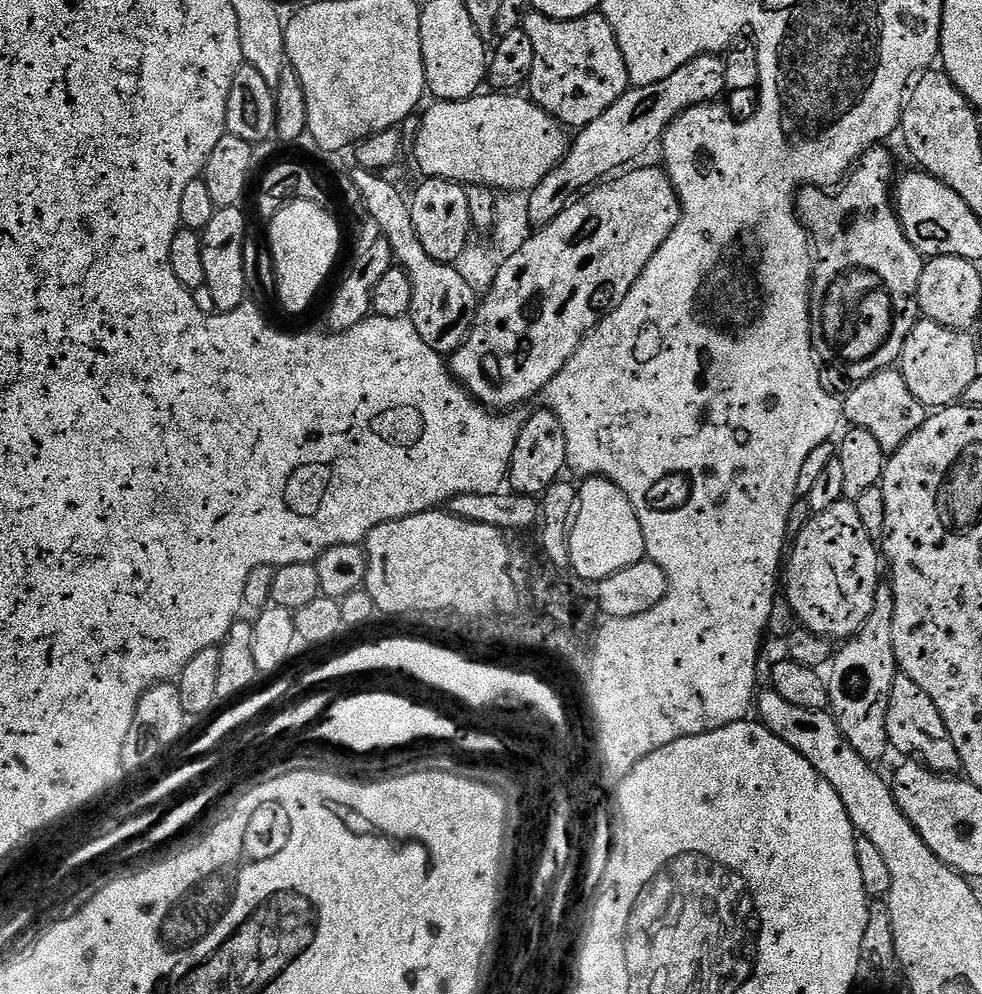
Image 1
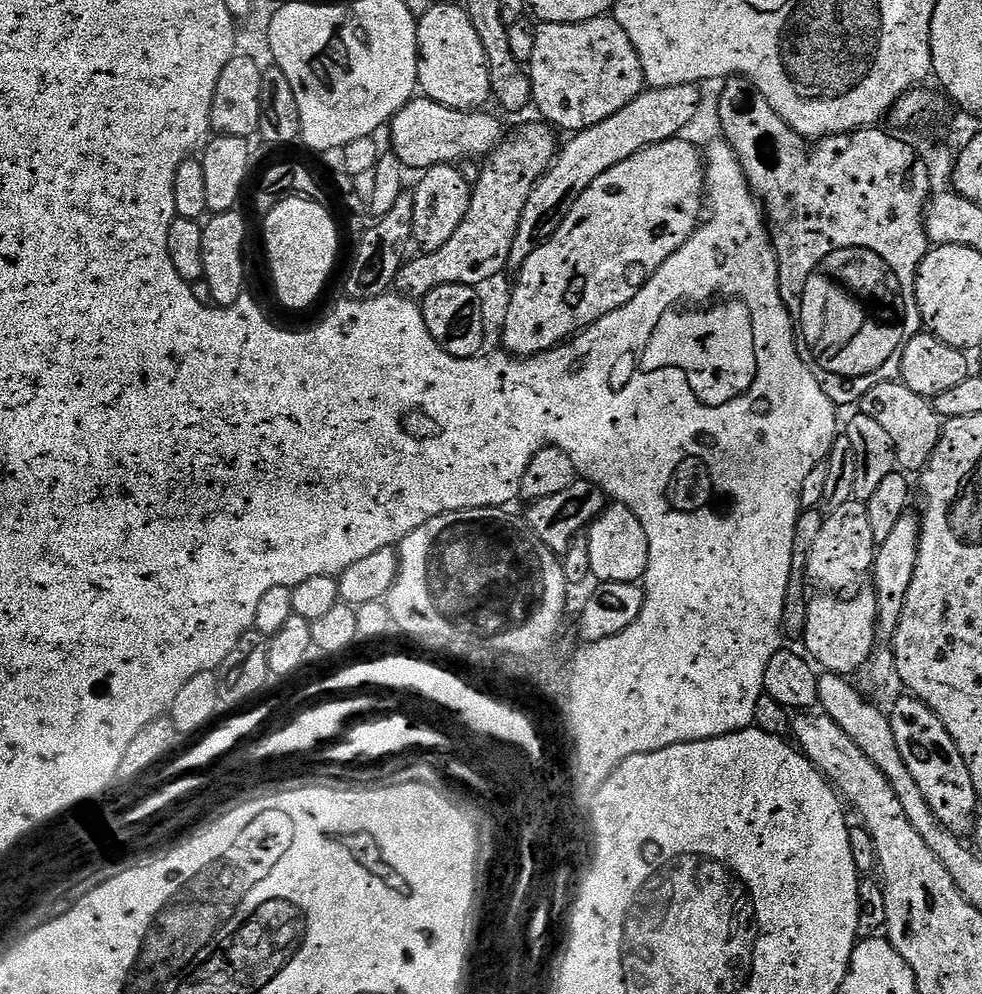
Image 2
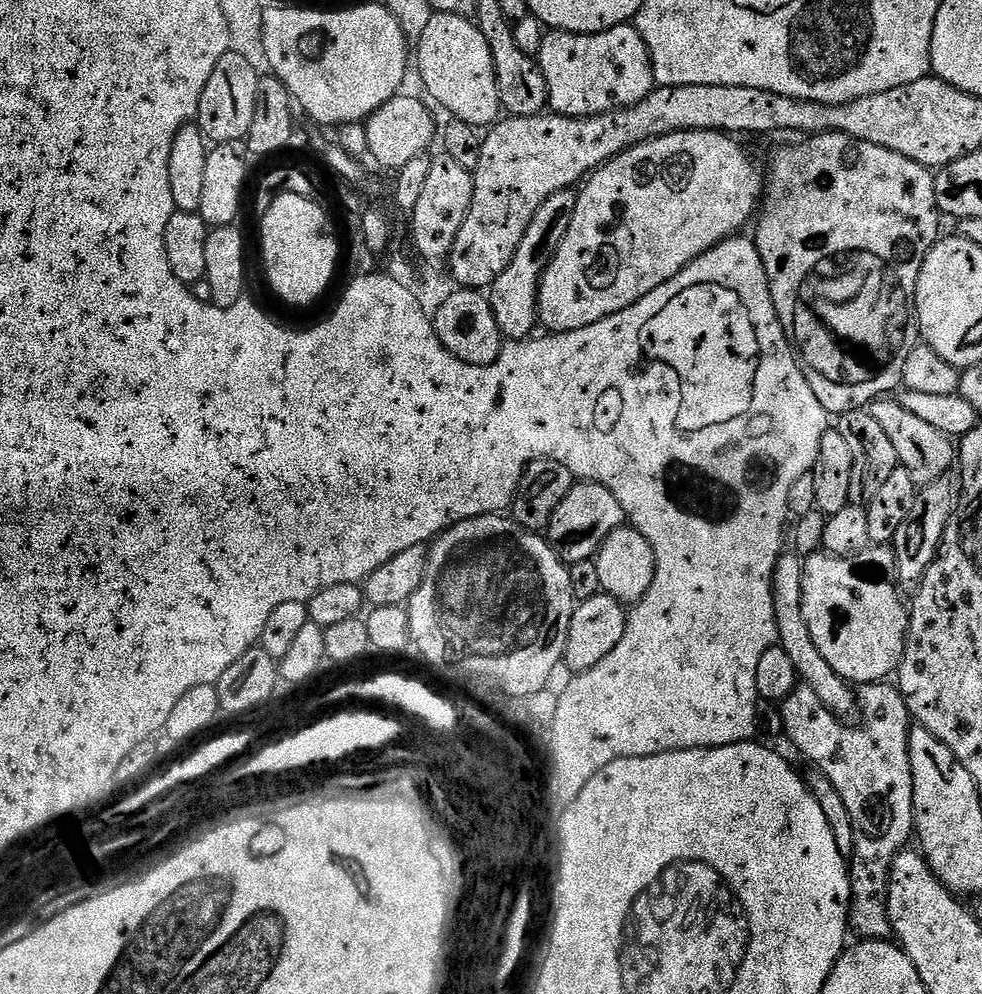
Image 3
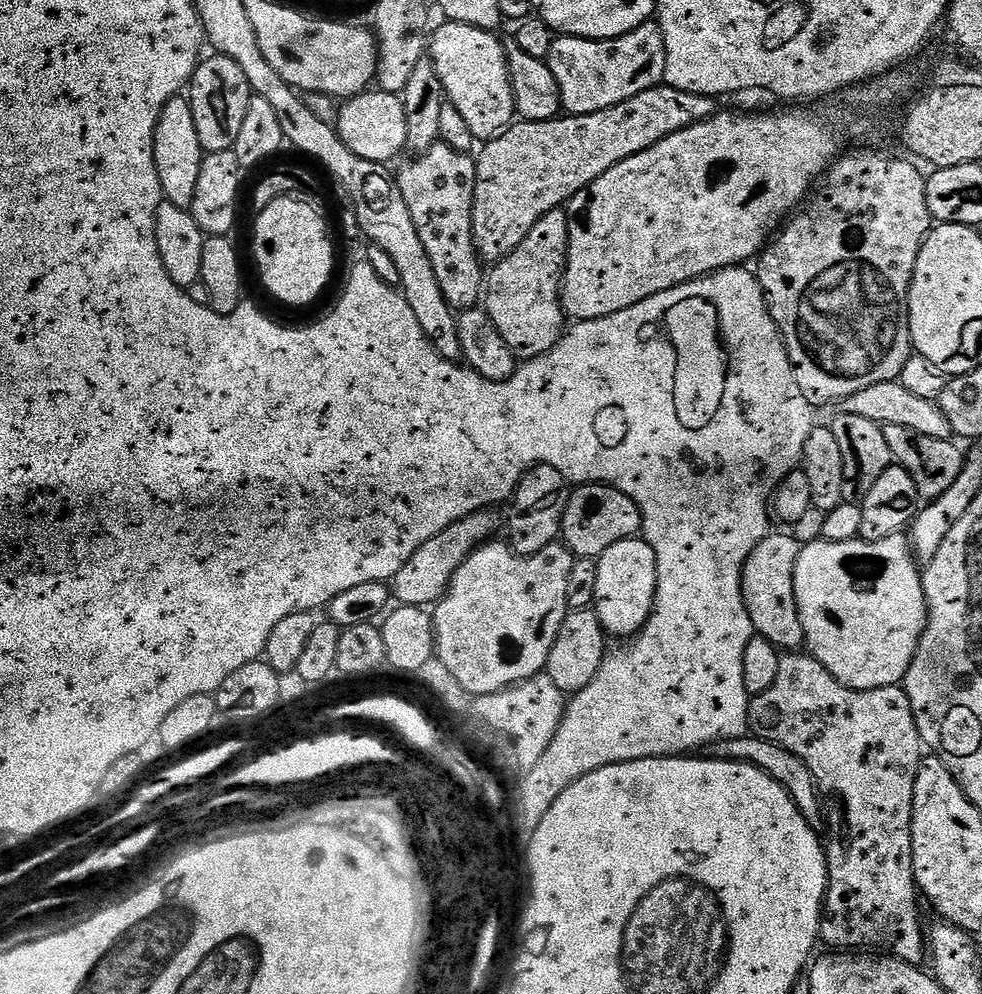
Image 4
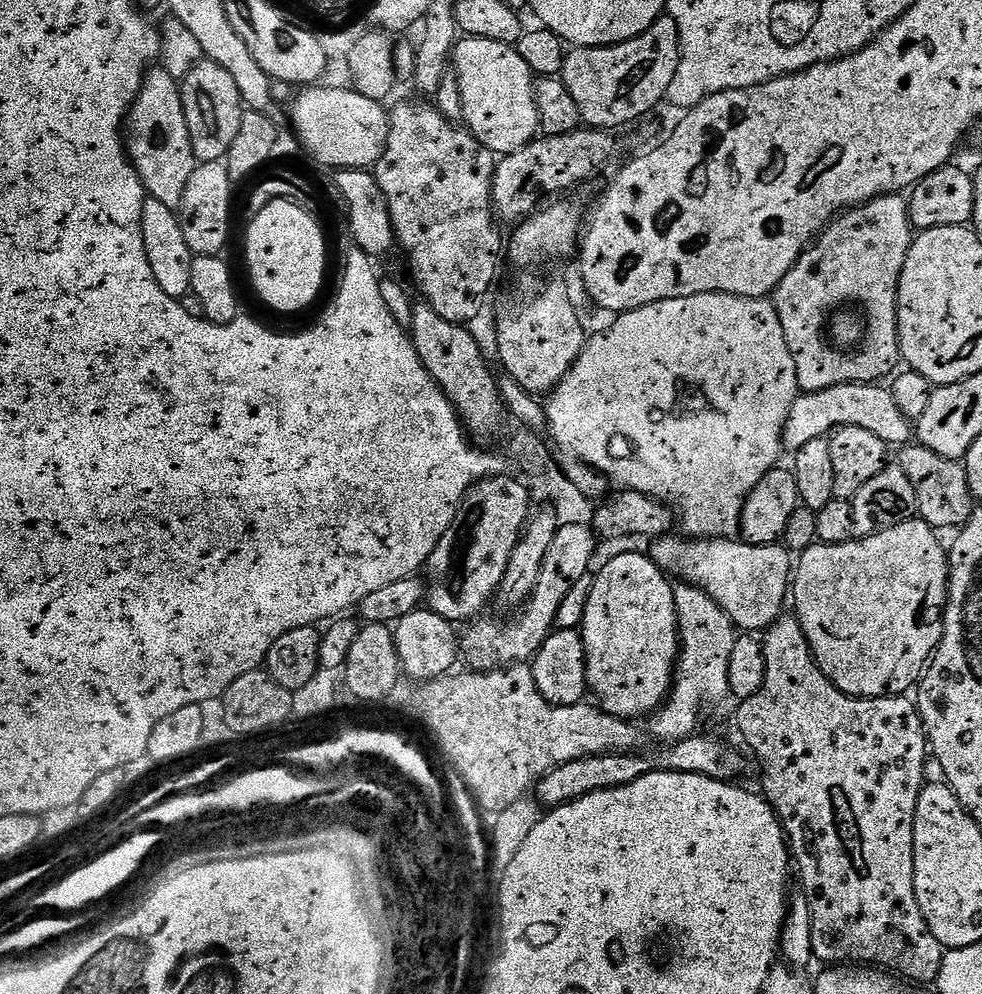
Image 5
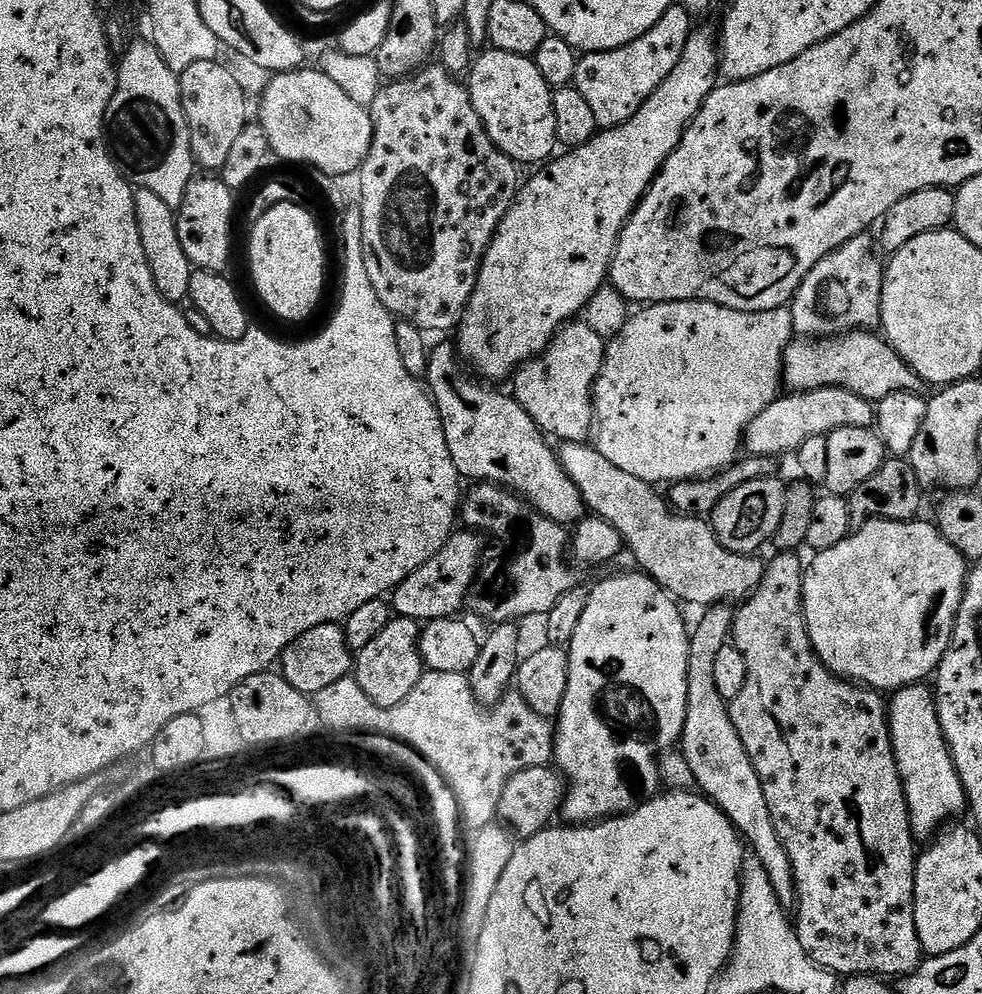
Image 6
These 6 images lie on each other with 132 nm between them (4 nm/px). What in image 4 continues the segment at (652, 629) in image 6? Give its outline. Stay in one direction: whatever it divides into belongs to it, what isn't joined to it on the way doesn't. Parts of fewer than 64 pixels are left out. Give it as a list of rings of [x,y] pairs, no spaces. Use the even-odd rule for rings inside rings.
[[[643,538],[614,542],[614,546],[610,546],[610,550],[606,550],[596,560],[596,569],[598,585],[594,590],[596,599],[594,611],[596,617],[602,622],[605,633],[609,637],[635,636],[643,630],[644,623],[652,617],[652,607],[658,586],[654,550],[650,550],[648,541]]]

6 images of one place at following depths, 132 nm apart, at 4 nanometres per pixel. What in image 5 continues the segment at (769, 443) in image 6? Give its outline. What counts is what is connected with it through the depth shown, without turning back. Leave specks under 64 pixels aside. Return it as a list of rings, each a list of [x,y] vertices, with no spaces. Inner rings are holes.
[[[879,383],[843,384],[797,395],[784,427],[784,447],[794,454],[802,450],[806,442],[823,440],[836,429],[846,426],[870,430],[870,434],[878,434],[878,438],[882,438],[882,442],[889,446],[908,446],[914,440],[913,421],[908,420],[902,410],[898,410],[898,402],[894,402],[891,387]]]

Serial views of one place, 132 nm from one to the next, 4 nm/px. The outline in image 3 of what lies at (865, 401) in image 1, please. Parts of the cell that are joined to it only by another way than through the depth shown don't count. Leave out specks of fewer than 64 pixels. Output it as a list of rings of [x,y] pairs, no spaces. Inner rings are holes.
[[[896,398],[874,400],[870,405],[870,411],[878,426],[886,430],[890,442],[894,442],[899,467],[905,468],[918,486],[934,482],[953,471],[958,460],[958,448],[953,437],[942,434],[942,430],[929,426],[922,418],[910,414],[910,410],[906,410]]]

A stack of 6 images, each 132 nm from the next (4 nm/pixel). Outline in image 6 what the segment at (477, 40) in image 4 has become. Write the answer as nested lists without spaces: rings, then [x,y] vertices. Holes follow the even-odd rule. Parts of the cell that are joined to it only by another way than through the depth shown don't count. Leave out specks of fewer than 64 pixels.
[[[497,48],[481,51],[473,59],[466,87],[488,137],[495,142],[498,151],[505,152],[517,165],[543,165],[557,151],[553,89],[549,88],[546,78],[538,74],[533,57],[510,54]]]

